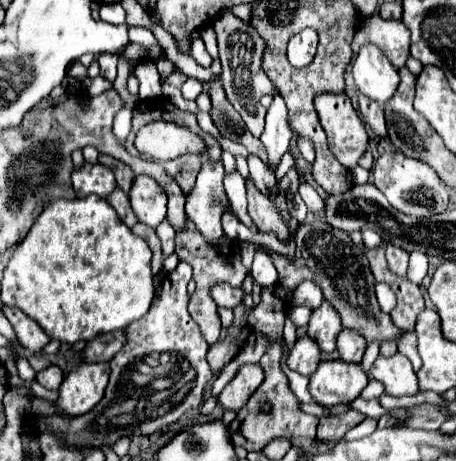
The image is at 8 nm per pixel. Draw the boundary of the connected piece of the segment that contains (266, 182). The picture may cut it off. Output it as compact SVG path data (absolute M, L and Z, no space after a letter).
M254 155L248 157L248 165L250 165L250 177L252 177L256 189L258 189L262 195L268 197L268 195L272 193L274 185L276 185L276 177L274 177L272 173L268 173L266 163L260 161L260 159L254 157Z

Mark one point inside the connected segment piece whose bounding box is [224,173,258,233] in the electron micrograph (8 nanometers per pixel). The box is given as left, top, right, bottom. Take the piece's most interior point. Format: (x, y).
(234, 184)

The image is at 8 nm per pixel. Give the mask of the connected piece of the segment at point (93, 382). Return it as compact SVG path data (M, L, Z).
M82 363L76 371L68 373L64 385L58 389L58 401L48 403L44 399L34 399L34 409L46 415L84 415L88 413L104 395L108 385L108 365Z

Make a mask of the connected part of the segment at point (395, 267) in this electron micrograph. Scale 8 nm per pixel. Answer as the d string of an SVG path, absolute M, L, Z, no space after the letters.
M386 245L386 261L388 261L388 267L392 269L392 273L396 273L398 277L404 277L406 275L406 269L408 269L408 257L410 253L406 249L400 249L396 245Z

